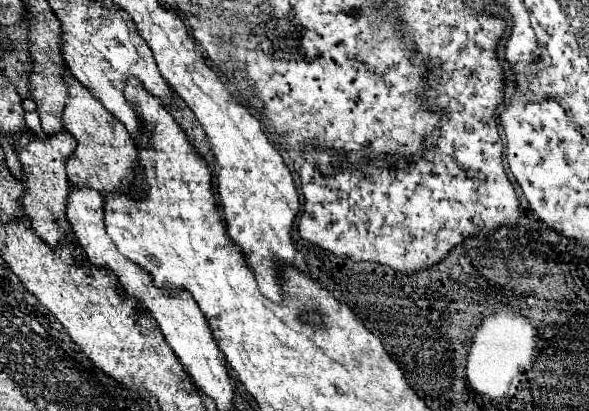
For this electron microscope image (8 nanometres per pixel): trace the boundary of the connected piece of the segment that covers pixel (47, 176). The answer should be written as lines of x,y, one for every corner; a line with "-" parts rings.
58,131
50,135
46,141
34,137
26,147
16,149
18,161
22,165
22,179
24,185
22,193
22,205
24,215
30,219
32,229
50,245
58,245
58,241
64,235
70,235
74,239
74,233
70,229
70,223
66,221
66,193
68,193
68,179
66,179
66,161
70,157
70,151
76,149
76,141
68,131

